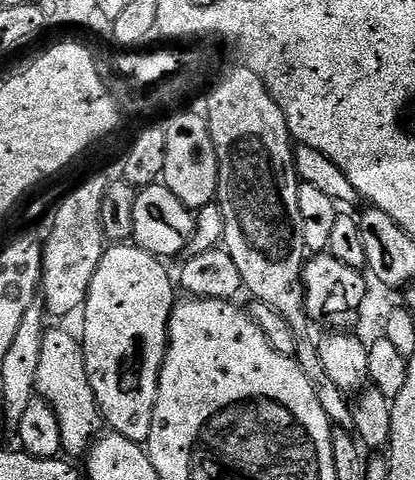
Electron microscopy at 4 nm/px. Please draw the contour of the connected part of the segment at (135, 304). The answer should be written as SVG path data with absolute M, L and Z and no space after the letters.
M116 242L104 250L103 260L97 265L81 308L85 369L89 373L89 385L93 385L99 414L114 434L140 445L146 444L153 430L153 409L157 405L159 378L167 356L167 323L177 302L177 283L172 272L171 275L167 272L167 267L168 264L158 255L136 247L134 242Z

